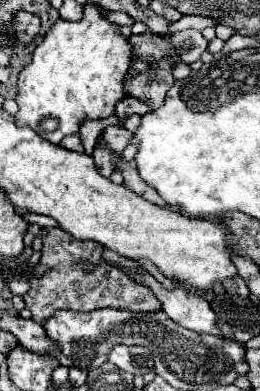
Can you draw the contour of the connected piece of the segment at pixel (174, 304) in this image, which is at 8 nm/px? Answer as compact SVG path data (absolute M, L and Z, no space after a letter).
M128 273L128 277L140 285L146 285L148 289L152 289L152 293L156 295L156 299L162 303L162 309L164 313L170 315L172 321L176 321L178 325L190 329L190 331L196 331L196 333L210 333L210 335L220 335L220 329L216 329L216 315L214 311L210 309L208 301L188 289L182 289L182 287L174 287L172 291L170 289L164 289L152 275L142 275L142 273Z

